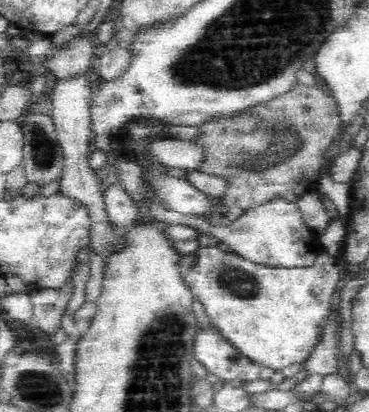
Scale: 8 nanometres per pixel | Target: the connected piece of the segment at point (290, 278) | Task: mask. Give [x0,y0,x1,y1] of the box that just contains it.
[181,246,340,373]

